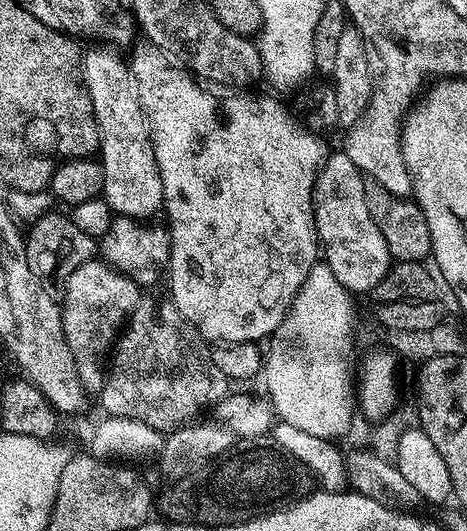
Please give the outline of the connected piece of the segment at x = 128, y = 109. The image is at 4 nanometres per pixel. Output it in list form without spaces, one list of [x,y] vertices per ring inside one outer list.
[[[94,47],[94,50],[83,56],[80,66],[83,84],[92,99],[94,118],[98,124],[98,139],[100,142],[100,160],[104,171],[104,200],[110,205],[117,216],[126,216],[135,219],[142,217],[159,216],[162,204],[162,180],[156,163],[154,145],[150,141],[150,129],[146,126],[146,116],[138,98],[138,84],[130,74],[129,64],[121,61],[114,53],[109,53],[106,47]]]

